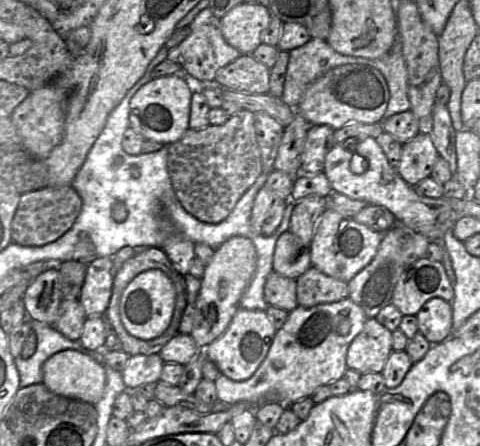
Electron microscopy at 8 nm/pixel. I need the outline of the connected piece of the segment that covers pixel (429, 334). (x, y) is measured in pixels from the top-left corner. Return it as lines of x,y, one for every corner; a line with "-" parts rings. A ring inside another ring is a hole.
441,299
428,300
416,314
418,332
432,345
442,343
453,334
451,303

